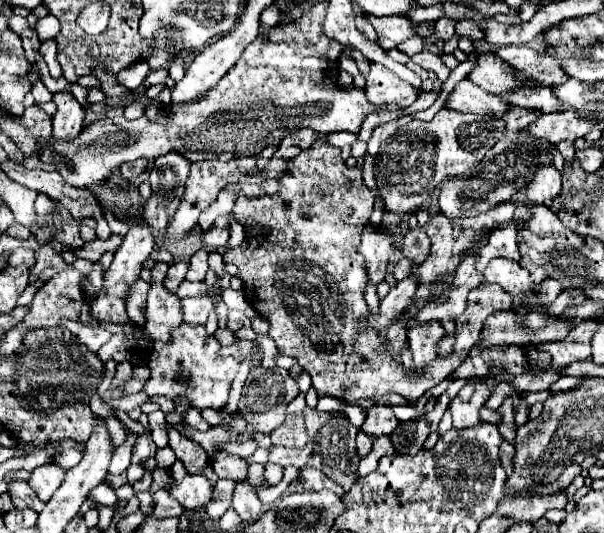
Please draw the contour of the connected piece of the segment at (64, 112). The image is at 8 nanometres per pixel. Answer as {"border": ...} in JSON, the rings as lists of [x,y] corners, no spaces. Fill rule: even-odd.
{"border":[[[69,90],[53,94],[53,102],[57,104],[57,114],[53,118],[53,136],[59,140],[73,140],[87,120],[87,110],[73,98]]]}

